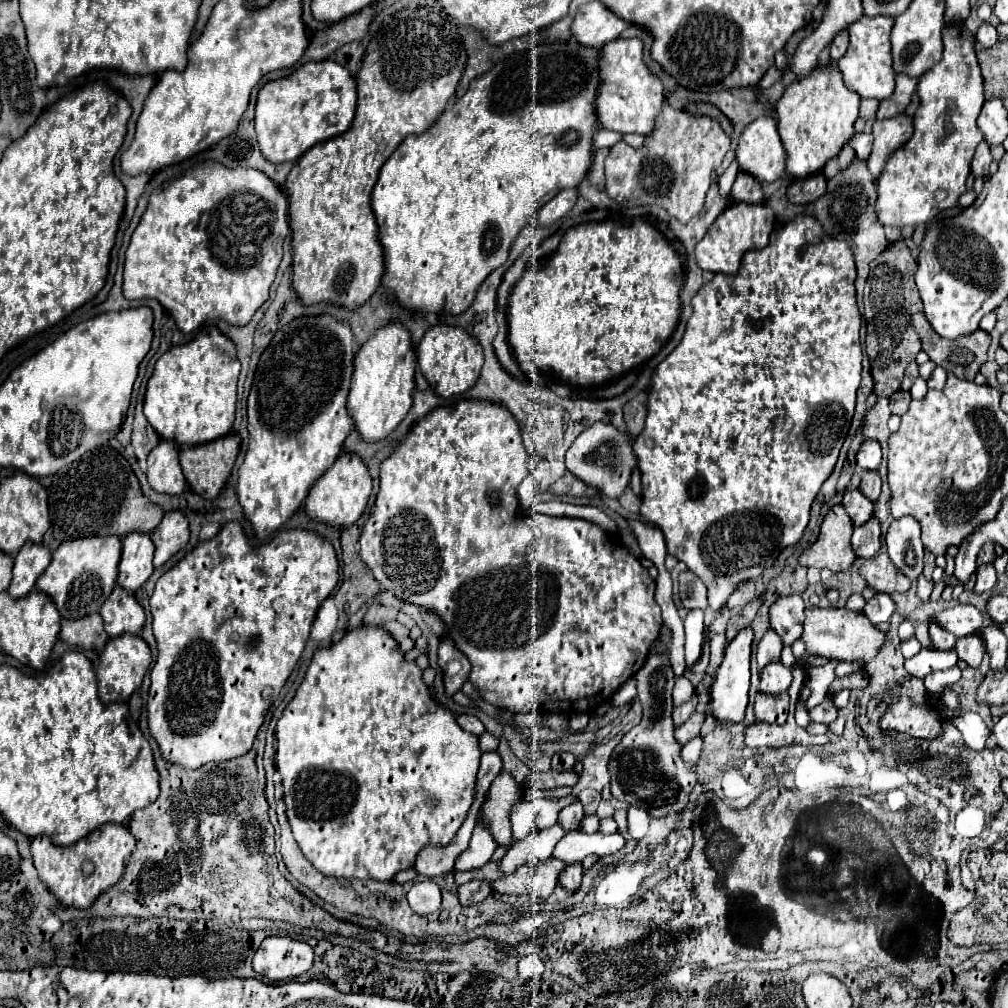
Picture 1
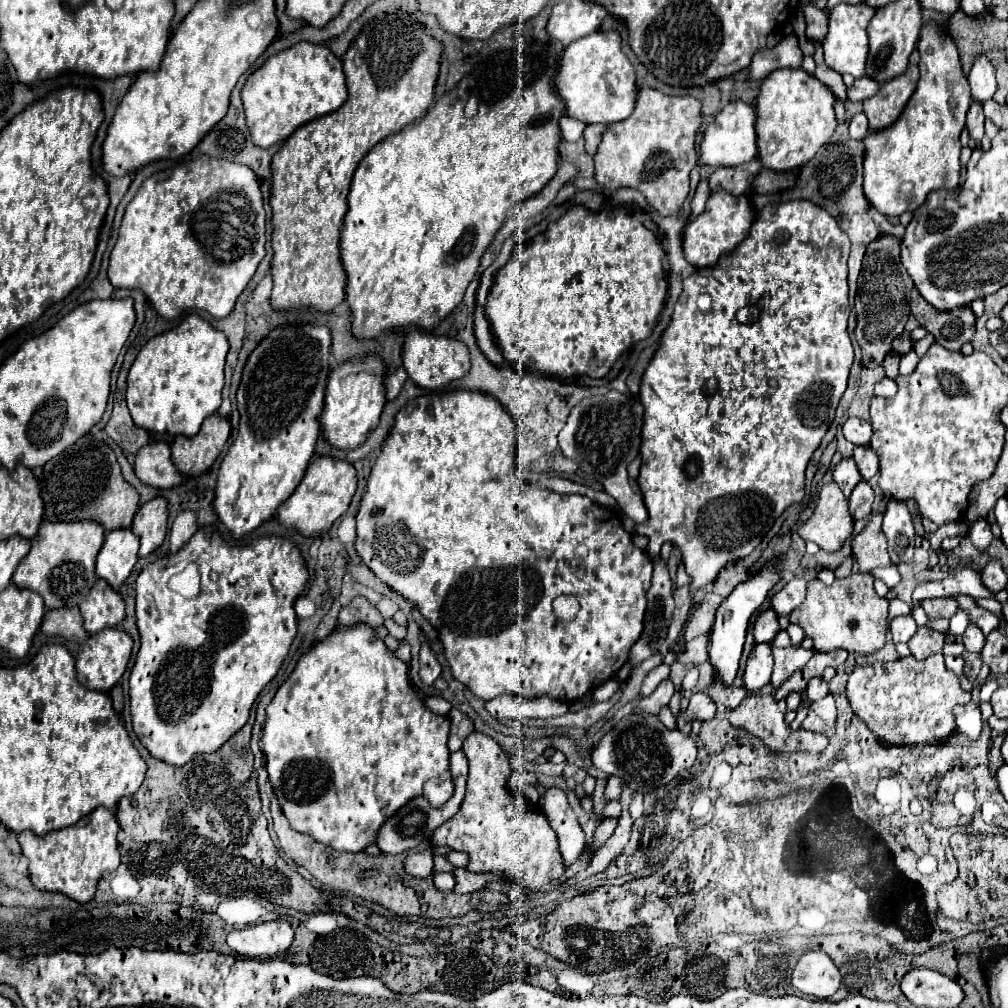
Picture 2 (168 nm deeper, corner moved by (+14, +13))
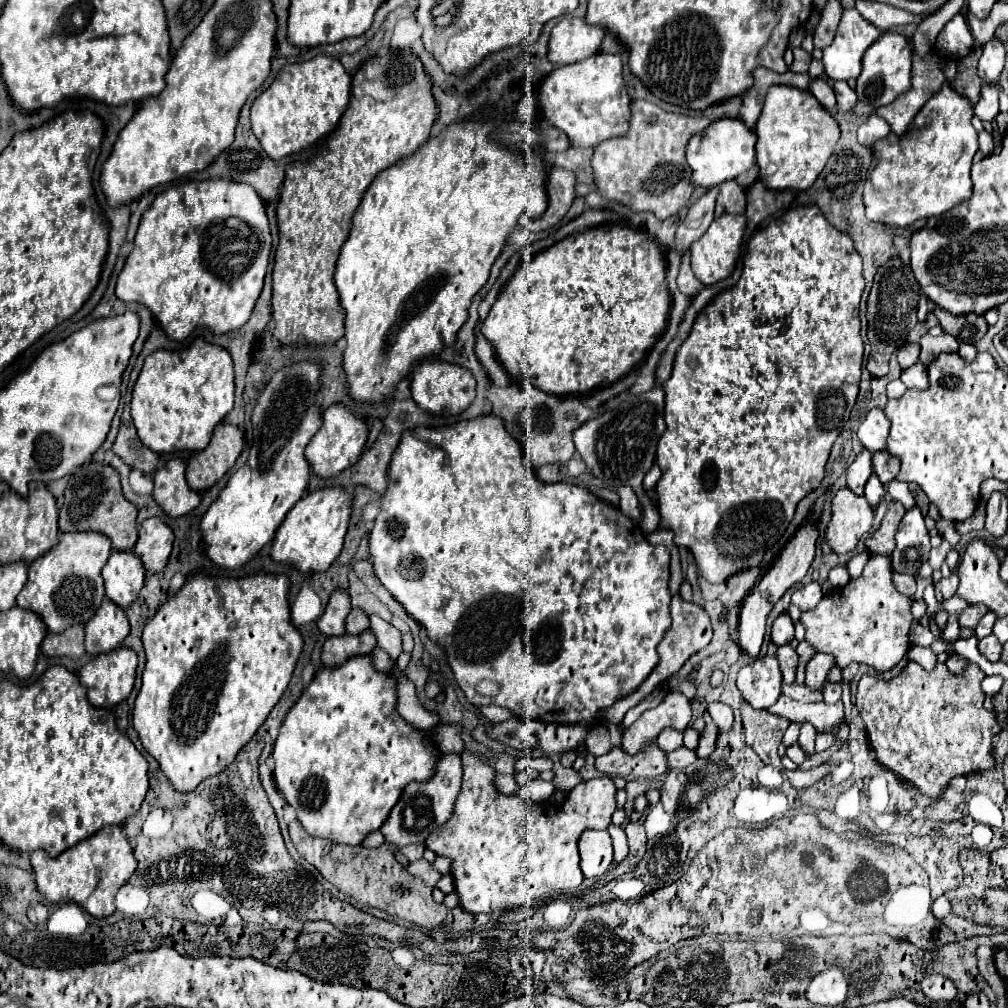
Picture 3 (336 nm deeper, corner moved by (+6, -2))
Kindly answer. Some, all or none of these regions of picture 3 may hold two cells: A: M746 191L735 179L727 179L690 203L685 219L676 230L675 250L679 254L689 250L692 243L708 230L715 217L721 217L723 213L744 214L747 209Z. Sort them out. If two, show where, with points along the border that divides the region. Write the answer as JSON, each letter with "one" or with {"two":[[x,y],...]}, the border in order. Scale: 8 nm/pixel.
{"A":{"two":[[717,186],[714,201],[715,216]]}}

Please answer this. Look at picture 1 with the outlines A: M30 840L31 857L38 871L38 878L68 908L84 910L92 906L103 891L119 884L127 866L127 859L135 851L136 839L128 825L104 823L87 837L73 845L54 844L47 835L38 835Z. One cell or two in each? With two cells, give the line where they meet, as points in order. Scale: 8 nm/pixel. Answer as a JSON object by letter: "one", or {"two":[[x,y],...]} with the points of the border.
{"A":"one"}

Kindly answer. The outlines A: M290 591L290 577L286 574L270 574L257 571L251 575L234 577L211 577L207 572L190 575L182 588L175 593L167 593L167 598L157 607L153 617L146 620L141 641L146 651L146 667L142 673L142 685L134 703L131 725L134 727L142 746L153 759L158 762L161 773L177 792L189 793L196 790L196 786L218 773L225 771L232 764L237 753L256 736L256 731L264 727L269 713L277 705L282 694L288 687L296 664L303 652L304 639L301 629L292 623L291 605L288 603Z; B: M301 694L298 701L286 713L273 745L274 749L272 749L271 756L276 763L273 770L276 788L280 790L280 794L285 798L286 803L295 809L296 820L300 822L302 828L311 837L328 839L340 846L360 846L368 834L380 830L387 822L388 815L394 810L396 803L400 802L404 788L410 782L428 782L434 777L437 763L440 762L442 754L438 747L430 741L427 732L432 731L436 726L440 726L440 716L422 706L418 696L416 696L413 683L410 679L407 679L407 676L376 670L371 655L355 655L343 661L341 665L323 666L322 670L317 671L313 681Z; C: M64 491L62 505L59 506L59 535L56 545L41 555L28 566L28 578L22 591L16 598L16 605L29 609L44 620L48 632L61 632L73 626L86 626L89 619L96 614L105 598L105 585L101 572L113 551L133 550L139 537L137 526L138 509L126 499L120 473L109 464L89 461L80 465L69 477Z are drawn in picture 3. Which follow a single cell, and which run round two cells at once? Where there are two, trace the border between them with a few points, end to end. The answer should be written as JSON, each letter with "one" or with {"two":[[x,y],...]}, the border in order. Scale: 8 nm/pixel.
{"A":"one","B":{"two":[[395,675],[397,690],[396,710],[412,725],[426,732]]},"C":{"two":[[59,532],[88,530],[100,532],[110,541],[112,549]]}}

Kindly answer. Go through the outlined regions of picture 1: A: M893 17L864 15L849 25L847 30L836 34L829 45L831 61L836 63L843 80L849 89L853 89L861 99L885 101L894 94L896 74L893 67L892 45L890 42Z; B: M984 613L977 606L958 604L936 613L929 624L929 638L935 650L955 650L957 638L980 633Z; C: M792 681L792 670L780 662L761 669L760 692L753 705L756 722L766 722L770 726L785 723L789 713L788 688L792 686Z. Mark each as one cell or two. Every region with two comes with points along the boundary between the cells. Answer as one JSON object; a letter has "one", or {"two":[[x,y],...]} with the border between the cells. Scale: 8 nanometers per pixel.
{"A":{"two":[[847,30],[849,35],[848,45],[836,63]]},"B":{"two":[[931,620],[951,632],[956,638]]},"C":{"two":[[760,692],[769,694],[787,692]]}}

